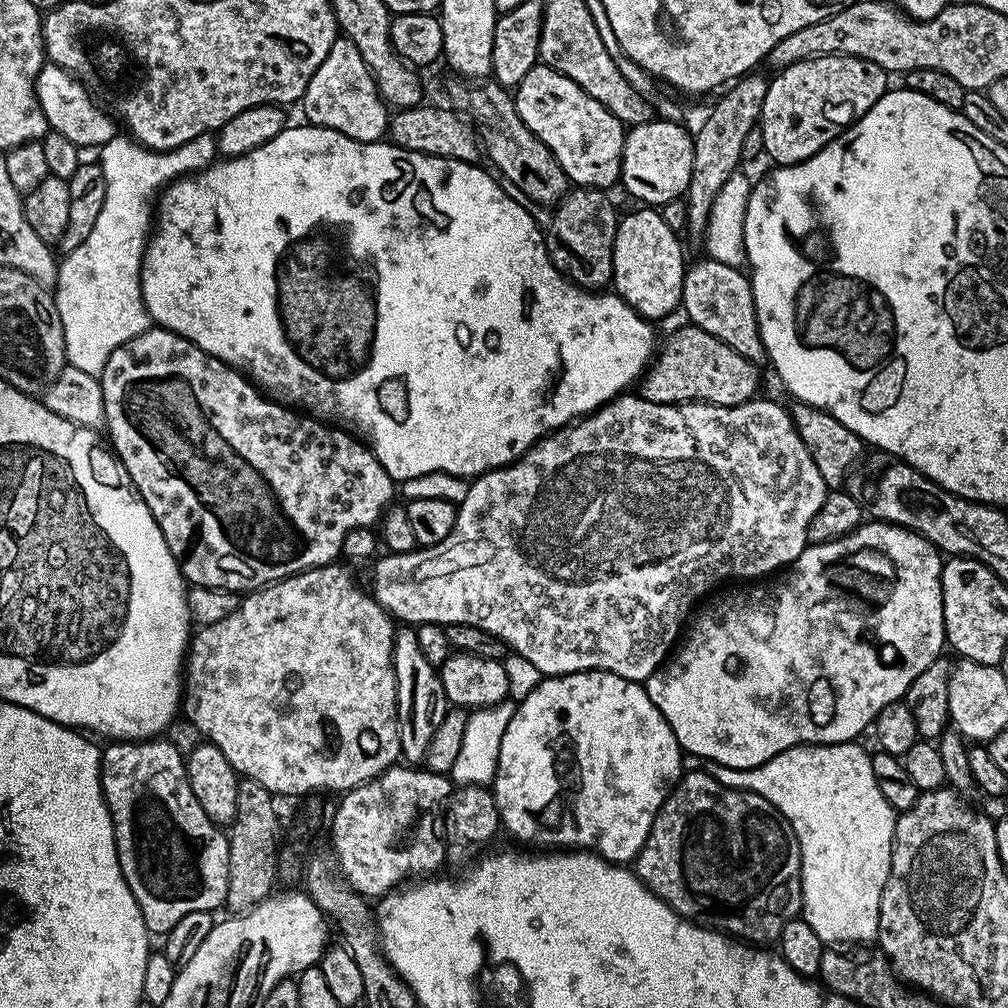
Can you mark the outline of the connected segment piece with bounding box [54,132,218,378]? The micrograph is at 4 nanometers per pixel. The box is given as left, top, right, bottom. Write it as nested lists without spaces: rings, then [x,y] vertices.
[[[211,132],[190,138],[190,142],[165,152],[155,152],[152,148],[137,144],[127,135],[117,134],[110,142],[100,145],[98,155],[100,169],[106,178],[106,202],[102,202],[102,210],[86,242],[82,242],[78,250],[67,253],[64,260],[59,261],[54,285],[58,318],[62,318],[62,334],[66,338],[67,363],[97,378],[102,374],[110,354],[114,354],[118,346],[150,327],[150,317],[140,285],[140,267],[144,261],[146,241],[154,224],[154,205],[158,197],[172,181],[207,168],[217,159],[218,149],[216,136]]]

